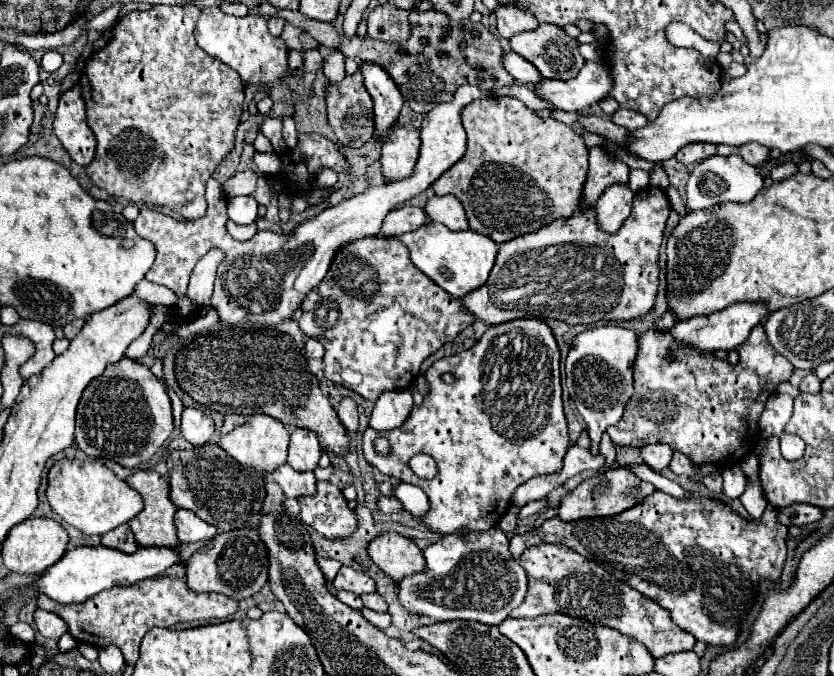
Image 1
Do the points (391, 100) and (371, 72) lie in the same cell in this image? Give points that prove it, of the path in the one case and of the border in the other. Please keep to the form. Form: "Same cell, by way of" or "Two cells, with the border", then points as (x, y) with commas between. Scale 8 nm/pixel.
Same cell, by way of (383, 86)

